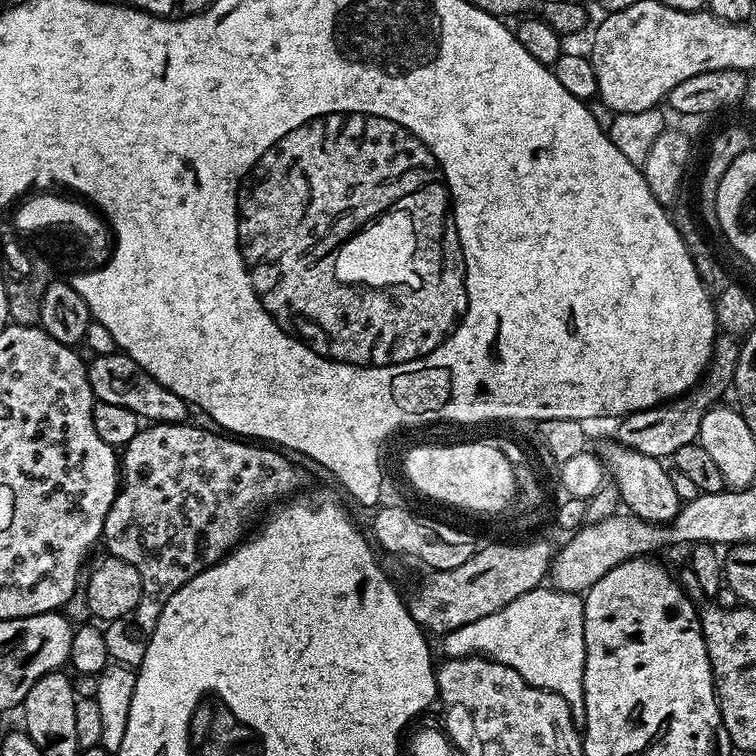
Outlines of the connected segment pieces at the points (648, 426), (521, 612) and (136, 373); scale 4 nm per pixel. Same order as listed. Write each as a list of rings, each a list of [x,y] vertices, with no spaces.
[[[719,333],[712,347],[711,362],[700,383],[695,384],[689,392],[677,396],[674,400],[647,408],[641,412],[632,412],[619,421],[615,439],[628,448],[638,450],[647,456],[670,458],[678,450],[678,446],[686,446],[699,441],[702,418],[717,405],[727,391],[731,391],[735,383],[737,360],[740,357],[741,339],[728,333]]]
[[[541,586],[530,590],[526,594],[522,594],[522,598],[514,598],[514,602],[506,602],[506,606],[502,606],[502,610],[494,610],[494,614],[486,614],[486,618],[478,618],[478,622],[466,622],[466,626],[458,626],[458,630],[443,633],[444,640],[444,656],[451,658],[454,656],[486,656],[489,660],[497,660],[506,666],[510,666],[514,670],[518,670],[518,674],[522,674],[522,678],[526,678],[526,682],[530,682],[530,686],[542,689],[543,692],[553,692],[562,698],[566,698],[566,702],[570,706],[570,714],[574,718],[576,725],[583,725],[586,718],[586,710],[584,709],[584,663],[586,662],[586,646],[584,645],[584,597],[574,592],[563,592],[551,586]]]
[[[117,350],[105,356],[92,356],[87,361],[88,381],[93,397],[99,403],[110,406],[126,406],[126,410],[134,410],[141,421],[154,424],[182,424],[189,419],[190,405],[178,394],[166,390],[162,382],[158,382],[138,362],[134,362],[123,352]]]

